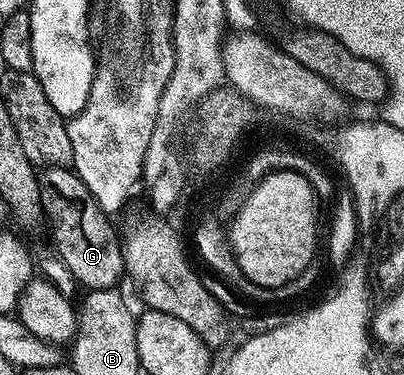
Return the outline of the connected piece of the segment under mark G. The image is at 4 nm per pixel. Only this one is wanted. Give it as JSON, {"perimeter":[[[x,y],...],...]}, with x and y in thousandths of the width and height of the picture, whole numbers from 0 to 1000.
{"perimeter":[[[126,445],[114,453],[116,464],[104,464],[101,472],[101,512],[106,520],[106,555],[119,571],[136,568],[136,659],[146,669],[141,675],[144,693],[153,696],[156,709],[176,725],[176,736],[186,741],[188,752],[208,773],[223,776],[233,771],[280,771],[287,768],[297,755],[295,747],[307,747],[309,720],[304,712],[304,648],[297,632],[297,624],[285,621],[285,611],[275,603],[277,581],[267,571],[255,565],[252,552],[240,541],[240,531],[230,531],[230,520],[220,509],[220,499],[210,499],[210,488],[181,459],[173,448],[166,445]]]}

